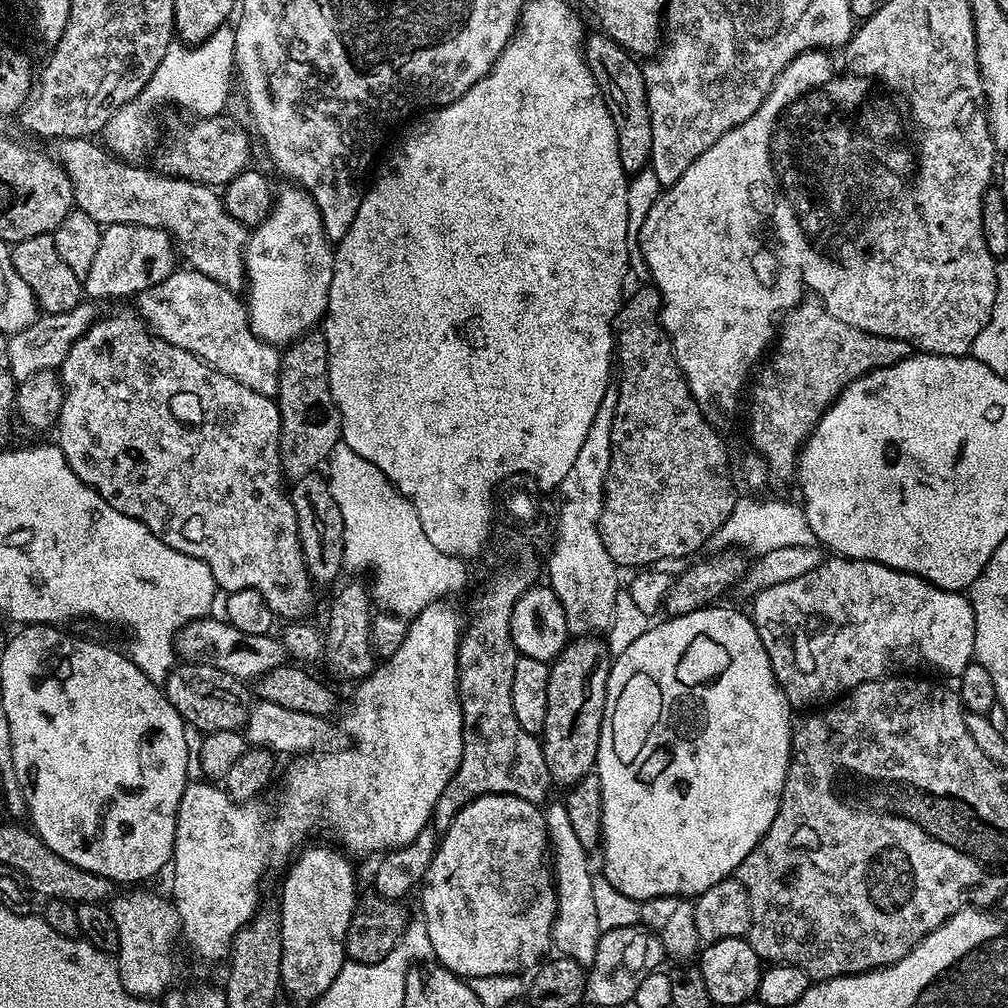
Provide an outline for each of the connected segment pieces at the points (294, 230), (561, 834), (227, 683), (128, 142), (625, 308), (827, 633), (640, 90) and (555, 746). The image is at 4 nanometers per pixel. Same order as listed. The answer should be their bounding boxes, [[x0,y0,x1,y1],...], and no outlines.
[[244,187,334,346],[543,800,602,968],[162,663,254,734],[102,27,236,162],[597,286,738,570],[750,558,976,706],[584,30,652,174],[542,634,610,786]]

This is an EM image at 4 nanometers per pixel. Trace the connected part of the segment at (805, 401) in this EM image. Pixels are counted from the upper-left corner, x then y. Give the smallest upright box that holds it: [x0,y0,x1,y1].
[748,299,913,480]

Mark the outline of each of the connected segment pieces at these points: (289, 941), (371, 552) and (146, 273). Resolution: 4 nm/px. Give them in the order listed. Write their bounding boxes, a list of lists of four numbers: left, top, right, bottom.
[[278,847,358,1002],[326,446,465,618],[82,224,178,301]]

